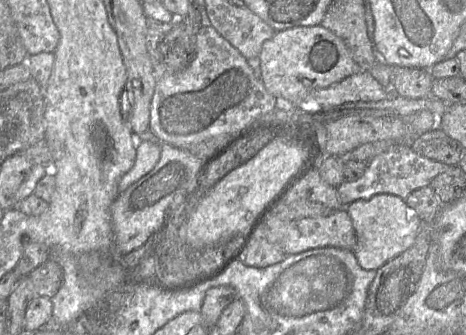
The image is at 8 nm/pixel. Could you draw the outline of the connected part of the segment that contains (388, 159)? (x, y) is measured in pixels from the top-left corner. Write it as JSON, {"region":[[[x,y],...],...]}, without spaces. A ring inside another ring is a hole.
{"region":[[[393,144],[367,162],[364,174],[359,179],[344,181],[338,185],[337,196],[345,207],[356,200],[366,200],[377,194],[395,195],[404,200],[414,190],[429,186],[433,178],[449,167],[447,164],[417,155],[408,145]]]}

